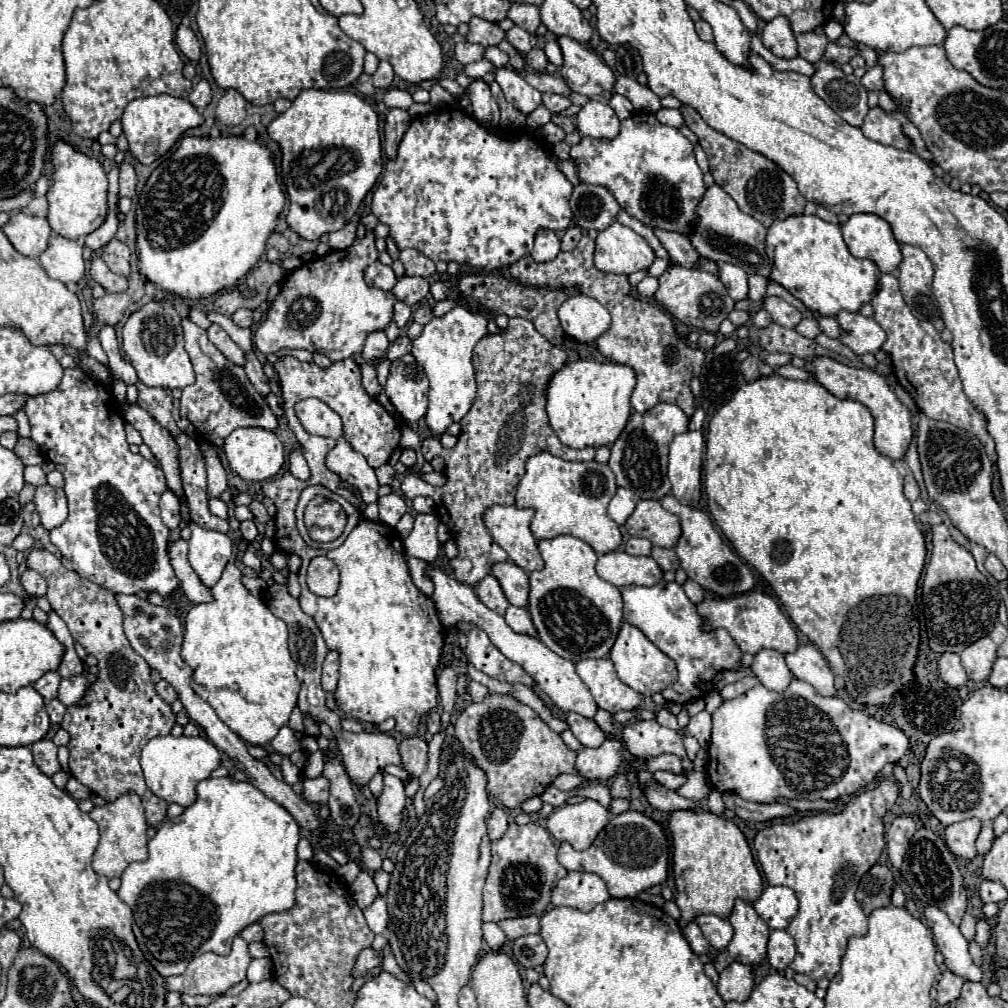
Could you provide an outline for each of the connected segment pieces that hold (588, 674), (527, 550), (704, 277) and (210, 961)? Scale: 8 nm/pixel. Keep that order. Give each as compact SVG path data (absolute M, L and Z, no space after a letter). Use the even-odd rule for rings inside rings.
M609 658L581 660L575 664L575 672L591 690L597 706L609 714L633 710L641 704L641 694L619 680Z
M499 504L487 508L483 514L483 522L493 540L525 572L543 568L543 560L537 550L537 540L529 530L533 514L533 510L521 510L517 506Z
M679 264L669 266L659 276L659 290L655 292L653 298L659 304L663 304L665 310L669 314L673 314L677 320L681 320L683 324L705 330L705 332L717 332L719 324L727 318L727 314L735 306L733 298L727 294L719 276L697 270L697 268L685 268L685 266L679 266Z
M237 936L233 940L233 948L227 956L217 956L213 952L207 952L207 954L201 954L197 956L189 966L187 970L181 974L181 976L173 976L173 978L167 978L167 990L177 990L177 992L185 992L185 994L191 994L191 996L197 996L197 994L221 994L225 990L229 990L231 986L235 986L237 982L245 980L245 970L251 962L251 956L249 956L249 950L247 950L247 942L241 940L241 936Z

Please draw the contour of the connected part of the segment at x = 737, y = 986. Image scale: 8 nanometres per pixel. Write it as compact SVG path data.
M733 962L729 964L721 974L719 974L719 996L729 1002L745 1002L751 996L751 990L755 986L755 974L753 968L741 962Z

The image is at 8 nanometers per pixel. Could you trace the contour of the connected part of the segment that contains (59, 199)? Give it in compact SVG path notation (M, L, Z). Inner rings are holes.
M57 140L49 150L49 160L53 164L51 188L47 192L49 212L47 222L53 232L69 240L79 240L93 232L107 214L107 174L97 158L79 152L65 140Z

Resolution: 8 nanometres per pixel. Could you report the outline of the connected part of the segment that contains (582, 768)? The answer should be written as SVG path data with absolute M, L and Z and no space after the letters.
M605 740L599 748L583 748L577 754L575 770L579 776L597 782L609 782L621 764L623 744L619 740Z

